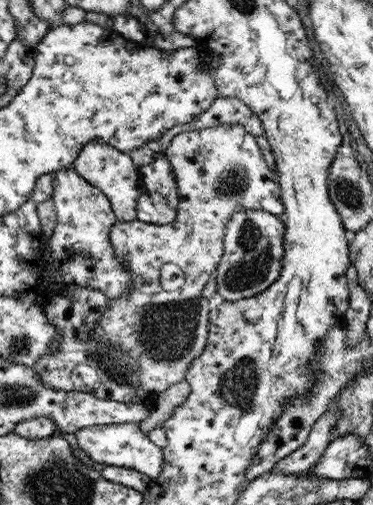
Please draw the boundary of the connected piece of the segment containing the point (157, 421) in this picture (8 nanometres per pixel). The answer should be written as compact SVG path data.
M183 380L178 384L172 384L164 392L158 394L149 417L139 422L142 432L147 435L150 430L162 427L164 422L174 414L176 408L186 402L189 394L190 385L187 380Z

